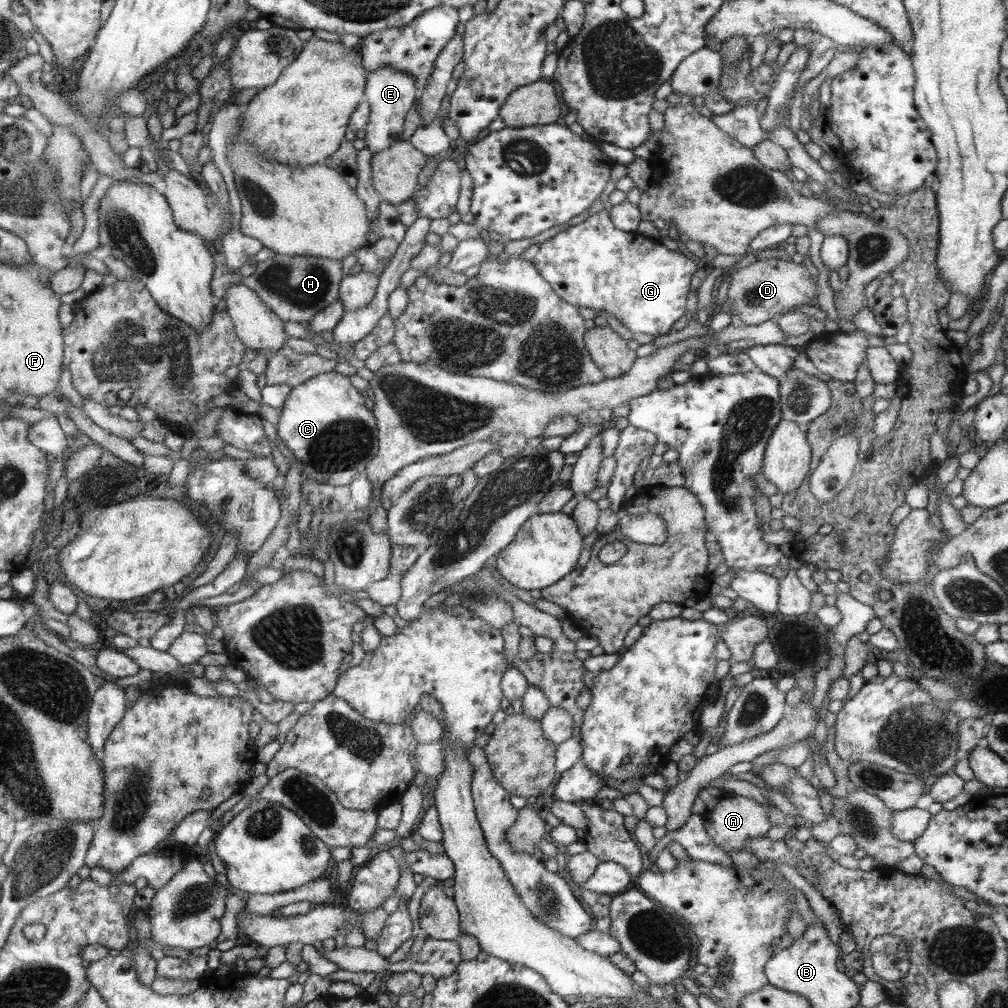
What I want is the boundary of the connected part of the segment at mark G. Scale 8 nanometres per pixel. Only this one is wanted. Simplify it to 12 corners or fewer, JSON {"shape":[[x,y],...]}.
{"shape":[[602,209],[531,260],[556,294],[660,336],[696,262]]}

